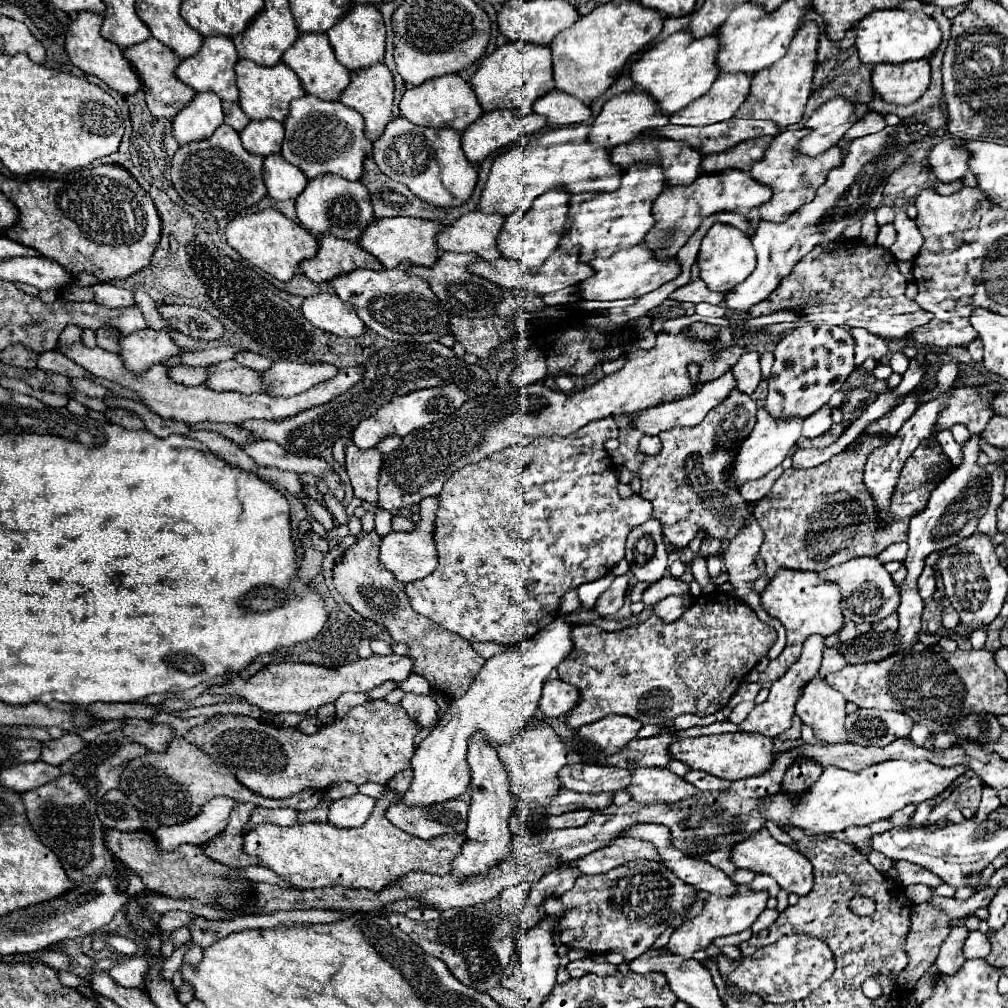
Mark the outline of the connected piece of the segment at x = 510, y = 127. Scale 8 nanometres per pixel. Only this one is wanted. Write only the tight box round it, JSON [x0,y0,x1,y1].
[463,109,545,164]

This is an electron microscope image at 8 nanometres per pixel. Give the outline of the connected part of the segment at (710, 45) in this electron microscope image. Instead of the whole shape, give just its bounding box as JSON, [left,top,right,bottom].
[631,30,719,116]

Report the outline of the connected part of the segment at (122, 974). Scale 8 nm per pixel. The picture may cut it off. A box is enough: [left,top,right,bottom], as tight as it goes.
[109,956,155,988]

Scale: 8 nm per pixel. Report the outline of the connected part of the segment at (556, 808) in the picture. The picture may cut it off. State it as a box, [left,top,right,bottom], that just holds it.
[547,790,613,816]

